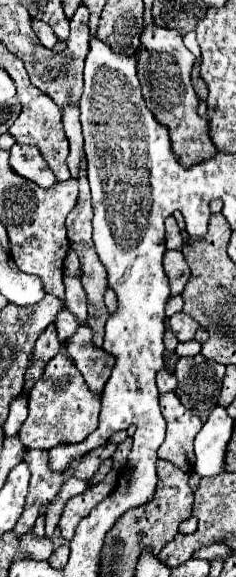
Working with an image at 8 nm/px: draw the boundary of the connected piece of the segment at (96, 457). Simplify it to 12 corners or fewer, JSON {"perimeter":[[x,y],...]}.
{"perimeter":[[104,443],[90,451],[74,471],[74,477],[88,481],[104,459],[110,459],[116,445]]}

